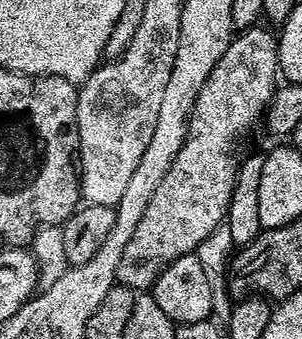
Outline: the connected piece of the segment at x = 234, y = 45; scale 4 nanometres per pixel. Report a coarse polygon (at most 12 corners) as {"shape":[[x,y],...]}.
{"shape":[[276,35],[232,37],[138,221],[118,285],[150,291],[224,225],[280,73]]}

